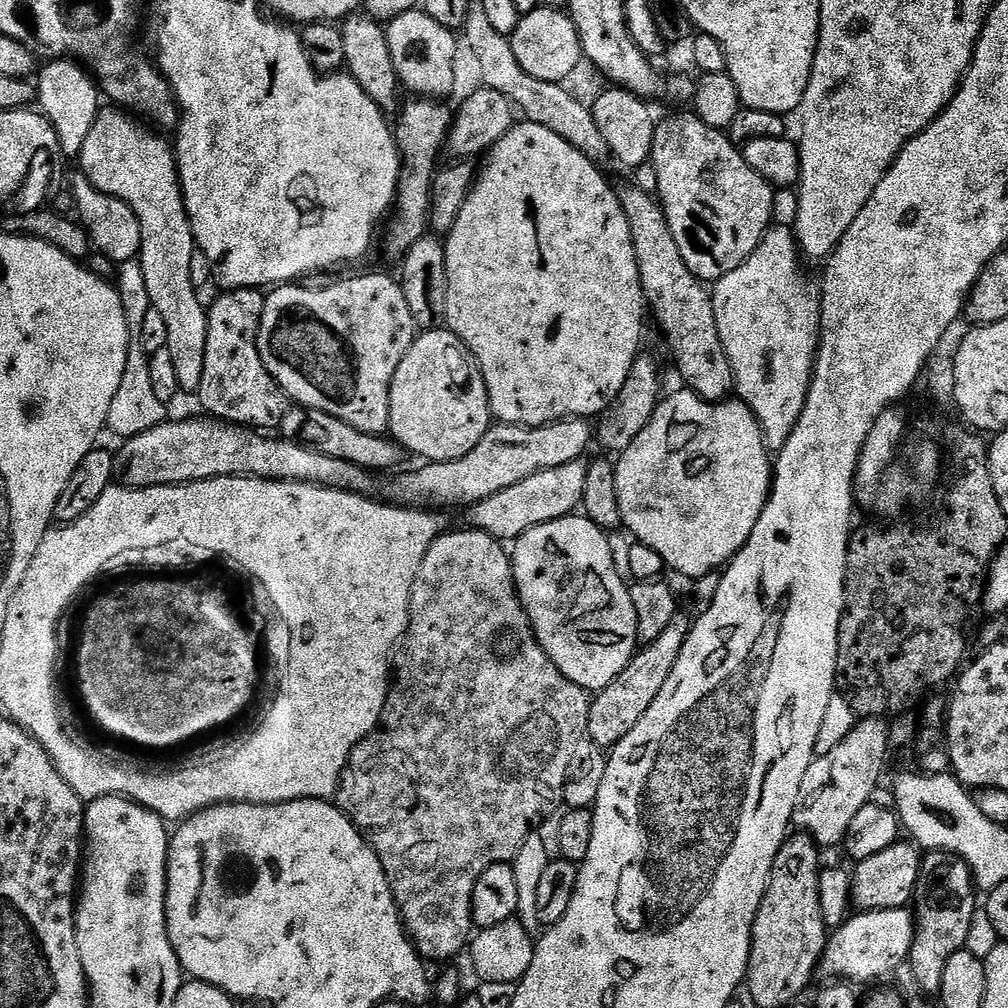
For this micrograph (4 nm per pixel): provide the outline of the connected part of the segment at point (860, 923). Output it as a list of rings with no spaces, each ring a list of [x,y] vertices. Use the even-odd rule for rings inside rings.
[[[911,907],[898,910],[876,910],[874,912],[857,911],[849,916],[847,923],[835,929],[828,937],[828,944],[820,959],[819,975],[836,982],[851,982],[853,985],[868,984],[871,980],[884,980],[891,972],[909,963],[912,943],[916,937],[916,917]]]

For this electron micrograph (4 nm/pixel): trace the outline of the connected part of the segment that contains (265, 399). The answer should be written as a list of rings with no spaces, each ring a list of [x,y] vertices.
[[[233,288],[223,291],[208,308],[206,366],[198,399],[209,417],[249,430],[279,429],[290,401],[278,382],[266,370],[256,345],[264,313],[263,291],[255,288]]]

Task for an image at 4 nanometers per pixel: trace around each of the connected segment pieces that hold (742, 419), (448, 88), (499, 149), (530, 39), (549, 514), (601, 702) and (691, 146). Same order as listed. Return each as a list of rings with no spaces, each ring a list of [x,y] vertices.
[[[687,390],[676,392],[673,396],[665,395],[661,399],[660,405],[654,410],[654,414],[650,418],[646,430],[642,430],[642,434],[638,434],[638,438],[634,438],[634,442],[630,442],[630,446],[615,461],[615,465],[618,506],[620,507],[620,518],[623,527],[639,543],[650,546],[650,550],[658,550],[658,554],[662,554],[664,563],[669,569],[677,568],[682,575],[694,576],[694,578],[719,573],[721,569],[728,565],[747,546],[748,539],[754,534],[754,528],[758,526],[762,510],[766,506],[769,494],[772,492],[773,457],[770,455],[764,441],[764,435],[760,429],[758,418],[750,410],[750,406],[746,406],[743,400],[739,398],[729,398],[717,406],[713,401],[703,400],[696,393]]]
[[[415,8],[389,21],[386,34],[395,72],[401,85],[412,92],[411,95],[442,100],[446,98],[444,96],[449,97],[453,93],[457,37],[451,29],[439,26],[423,9]]]
[[[529,122],[514,123],[509,132],[487,151],[482,161],[484,165],[479,165],[476,183],[468,192],[466,202],[458,214],[458,222],[454,222],[443,241],[448,283],[446,327],[468,347],[472,359],[480,365],[492,414],[499,423],[537,428],[556,420],[599,417],[612,405],[614,398],[618,398],[622,386],[626,386],[626,378],[642,352],[640,339],[644,336],[644,316],[646,320],[644,288],[640,285],[630,222],[626,222],[617,189],[612,189],[599,172],[601,169],[575,146],[568,144],[566,138],[554,134],[546,126]]]
[[[541,6],[532,12],[523,13],[520,25],[516,27],[510,39],[514,57],[518,60],[518,65],[522,66],[522,70],[546,82],[563,82],[570,70],[582,59],[578,30],[571,16],[564,10]]]
[[[583,459],[566,462],[566,466],[554,466],[554,470],[542,470],[510,490],[502,490],[482,502],[467,509],[468,520],[477,532],[490,534],[501,542],[512,542],[525,535],[532,527],[554,522],[564,516],[571,516],[584,503],[586,490],[586,470],[588,464]]]
[[[677,614],[671,619],[670,626],[666,626],[664,633],[637,651],[622,674],[618,674],[618,678],[614,678],[608,688],[601,688],[595,693],[588,715],[586,736],[589,741],[593,740],[603,750],[611,750],[619,740],[626,738],[626,734],[630,734],[630,730],[634,730],[634,726],[638,726],[638,722],[642,722],[642,714],[646,714],[646,710],[654,706],[658,690],[666,686],[666,678],[670,678],[674,662],[678,662],[682,654],[682,646],[688,640],[693,623],[691,615]]]
[[[688,110],[681,116],[668,116],[657,123],[650,162],[654,170],[658,170],[655,195],[666,214],[670,234],[674,234],[678,250],[682,250],[686,266],[690,266],[701,282],[715,282],[730,274],[730,270],[738,270],[738,266],[754,254],[758,242],[762,242],[773,223],[772,207],[776,204],[777,193],[772,185],[750,170],[743,151],[723,131],[706,126],[706,122]]]

